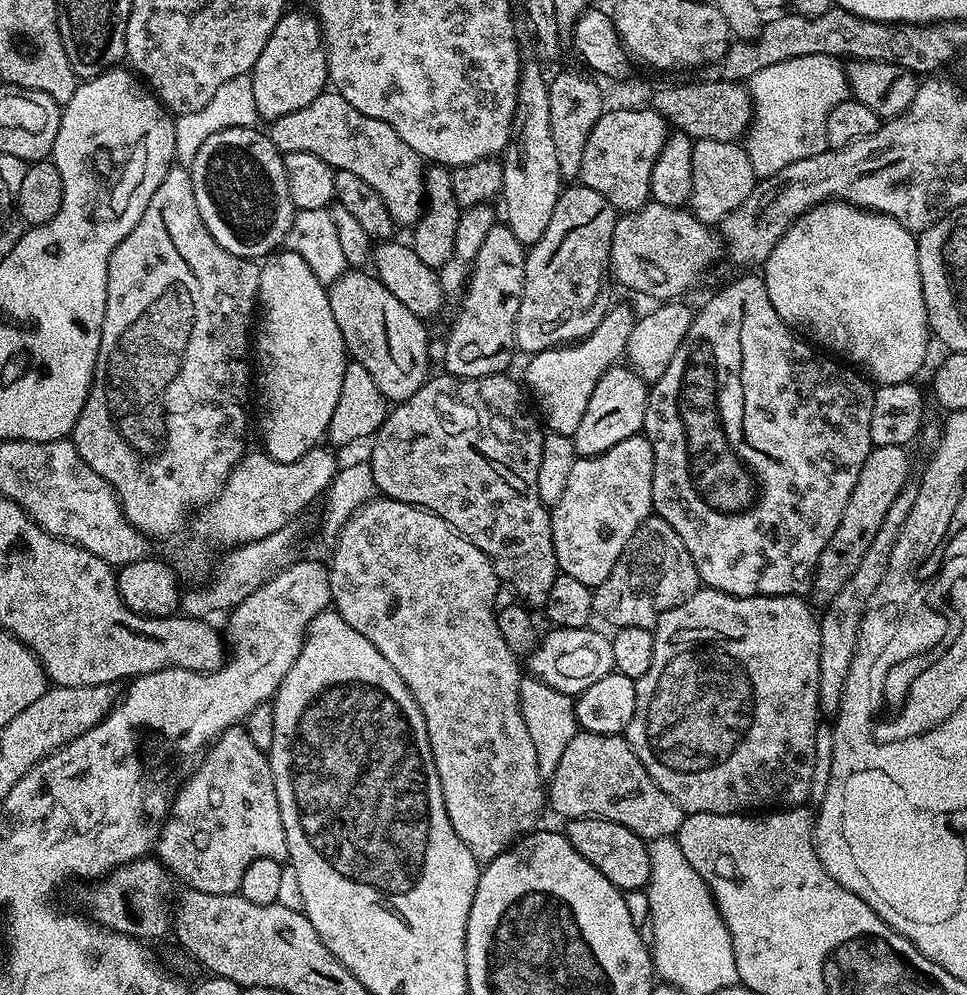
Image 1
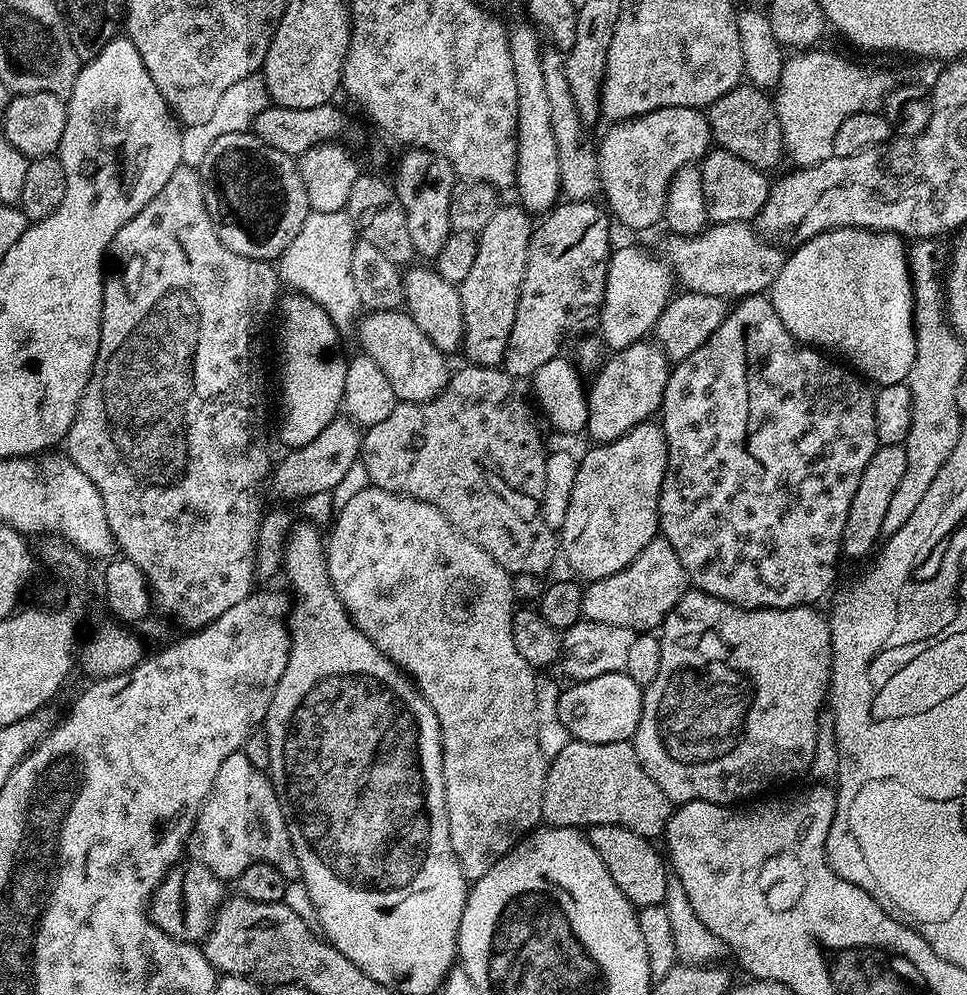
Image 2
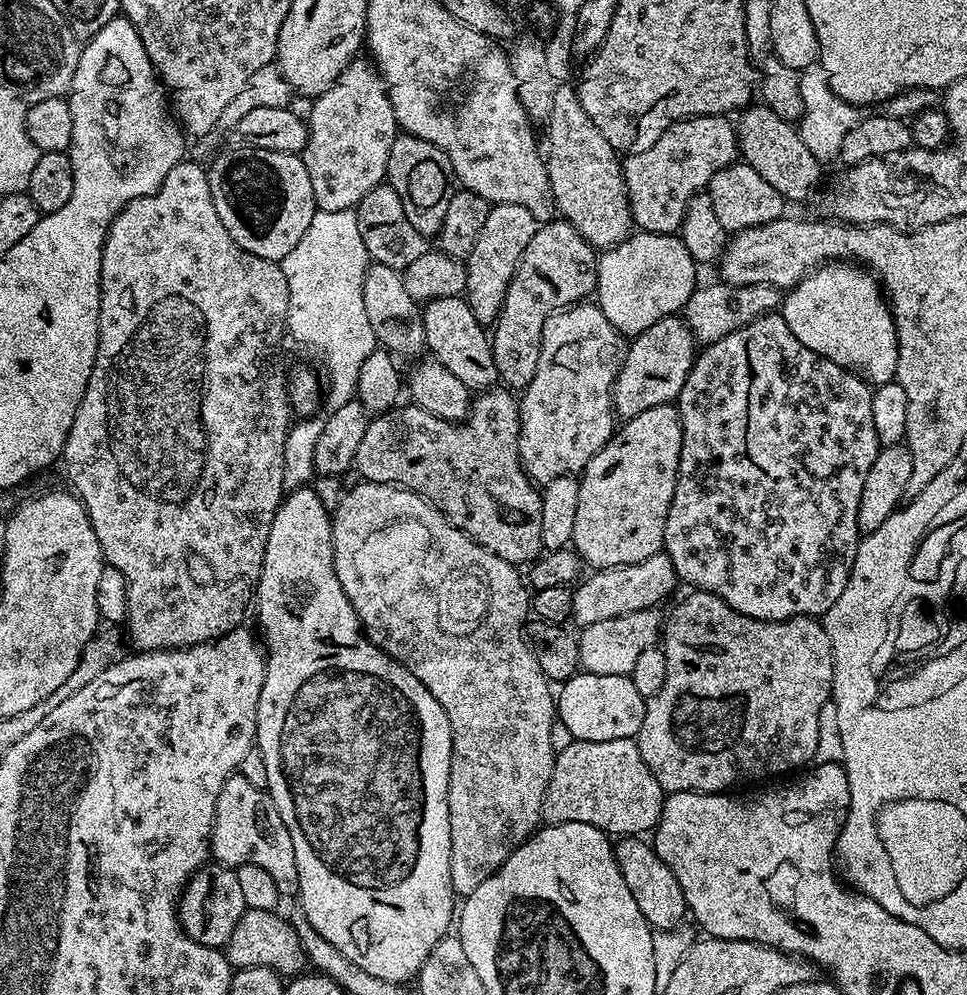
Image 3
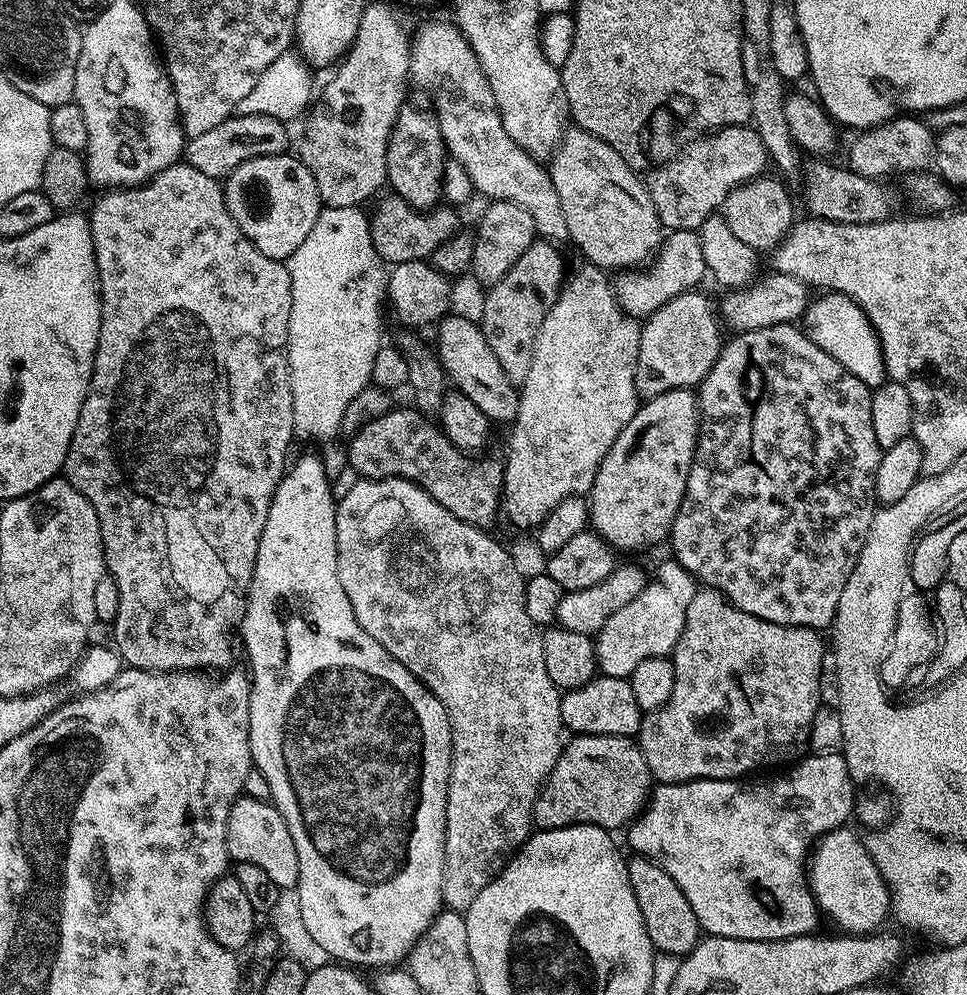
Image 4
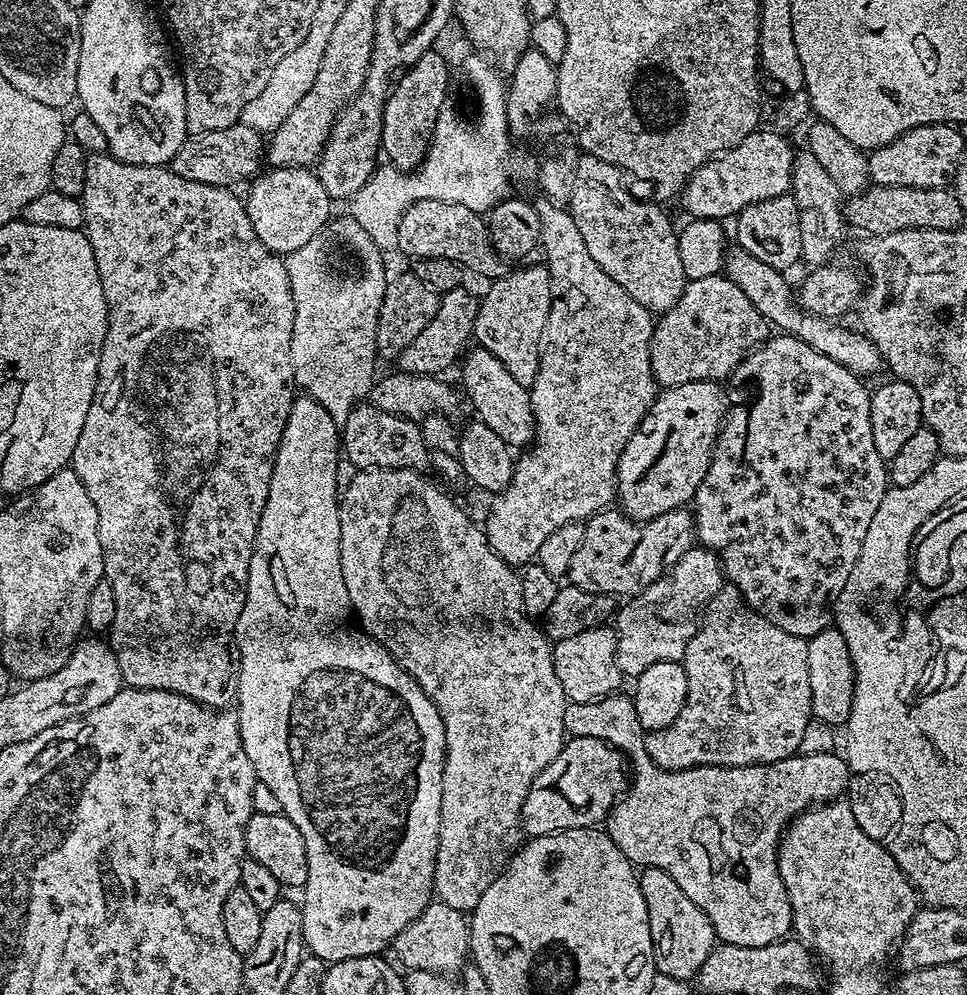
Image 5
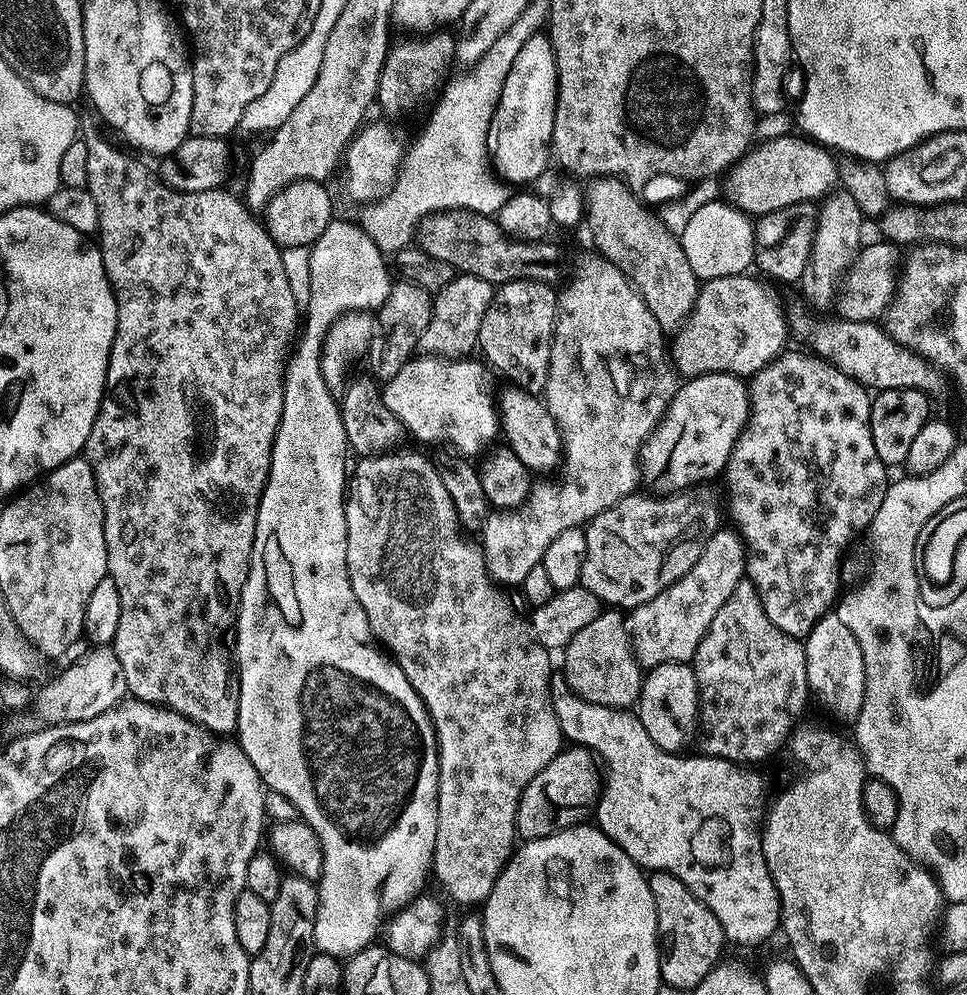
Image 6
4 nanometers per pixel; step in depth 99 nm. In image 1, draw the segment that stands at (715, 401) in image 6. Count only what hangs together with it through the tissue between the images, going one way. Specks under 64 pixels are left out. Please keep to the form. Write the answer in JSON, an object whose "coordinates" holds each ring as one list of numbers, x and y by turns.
{"coordinates":[[643,434,626,438,626,442,618,442,618,446,610,446,610,450,597,456,577,458,574,470,570,470,570,479,566,481,566,490,562,490,562,498,550,512,557,569,563,575,578,578,578,582,593,590,606,582,606,578,610,578,610,570,614,570,614,562,618,562,630,538,634,538,634,530,638,530,644,519,653,515,653,482,654,450]]}

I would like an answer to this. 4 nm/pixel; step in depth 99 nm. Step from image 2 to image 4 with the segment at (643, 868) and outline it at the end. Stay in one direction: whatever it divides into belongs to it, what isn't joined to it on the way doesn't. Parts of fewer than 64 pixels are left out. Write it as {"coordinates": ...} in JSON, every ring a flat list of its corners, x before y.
{"coordinates":[[633,855,628,860,630,886,634,886,634,898,638,898,638,910,642,910,642,918,646,922,646,934,650,938,653,949,657,953,683,958,691,952,693,946,701,939,702,929,694,910,690,910,690,902,686,902,686,894,678,890,678,882,649,860,647,856]]}

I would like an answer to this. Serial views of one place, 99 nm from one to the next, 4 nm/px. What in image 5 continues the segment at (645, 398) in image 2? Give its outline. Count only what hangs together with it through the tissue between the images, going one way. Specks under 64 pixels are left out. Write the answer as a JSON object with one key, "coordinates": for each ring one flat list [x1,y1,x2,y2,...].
{"coordinates":[[723,274,689,280,684,287,682,298,674,302,670,311,663,313,655,321,650,342,650,366,661,389,677,388,695,380,714,380,717,382,731,377,733,369,748,355,750,349,765,339,766,321,760,311,750,302,734,281]]}

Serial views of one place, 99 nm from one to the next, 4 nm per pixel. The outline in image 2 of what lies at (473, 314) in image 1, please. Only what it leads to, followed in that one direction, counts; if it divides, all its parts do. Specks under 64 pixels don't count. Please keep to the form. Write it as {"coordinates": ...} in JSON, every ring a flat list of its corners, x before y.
{"coordinates":[[505,203,494,215,490,222,476,236,476,253,474,254,474,267,470,274,458,285,462,298,462,318,464,319,464,336,462,352,469,356,473,365,482,368,497,367,506,354,506,342,510,342,510,330,514,330,514,314,518,310,518,298,522,278,526,274,528,261,528,247,532,237,534,220,529,213,515,203]]}

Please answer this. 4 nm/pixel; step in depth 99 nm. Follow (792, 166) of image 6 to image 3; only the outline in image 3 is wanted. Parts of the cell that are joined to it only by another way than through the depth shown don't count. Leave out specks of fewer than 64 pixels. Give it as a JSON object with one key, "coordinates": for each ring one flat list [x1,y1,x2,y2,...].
{"coordinates":[[727,115,691,116,688,120,677,120,662,138,658,138,658,142,654,142,654,146,650,146,650,150,623,157,633,225,639,231,659,236,679,233,690,198,707,189,717,170,737,163,737,160,736,129]]}

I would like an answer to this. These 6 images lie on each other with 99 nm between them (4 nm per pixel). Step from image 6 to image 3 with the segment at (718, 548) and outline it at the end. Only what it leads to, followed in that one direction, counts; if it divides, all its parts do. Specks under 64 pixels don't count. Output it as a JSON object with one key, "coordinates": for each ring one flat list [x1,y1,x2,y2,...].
{"coordinates":[[655,608,638,610,618,618,606,618,606,622,594,622,579,633,578,654,580,668,594,674,618,674,627,676,634,670,634,662,645,650,657,647,662,636,662,616]]}

